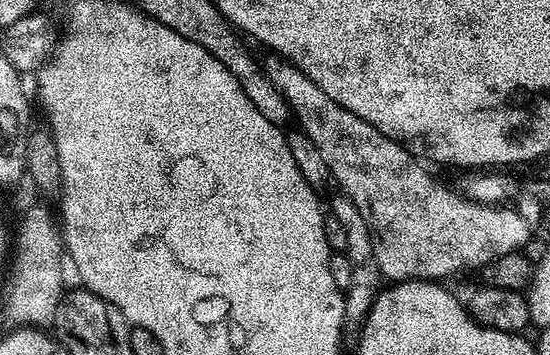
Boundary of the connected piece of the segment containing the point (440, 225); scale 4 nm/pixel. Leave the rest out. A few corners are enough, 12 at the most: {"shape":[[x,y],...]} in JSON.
{"shape":[[262,58],[371,232],[388,282],[486,270],[522,212],[446,189],[406,145]]}

